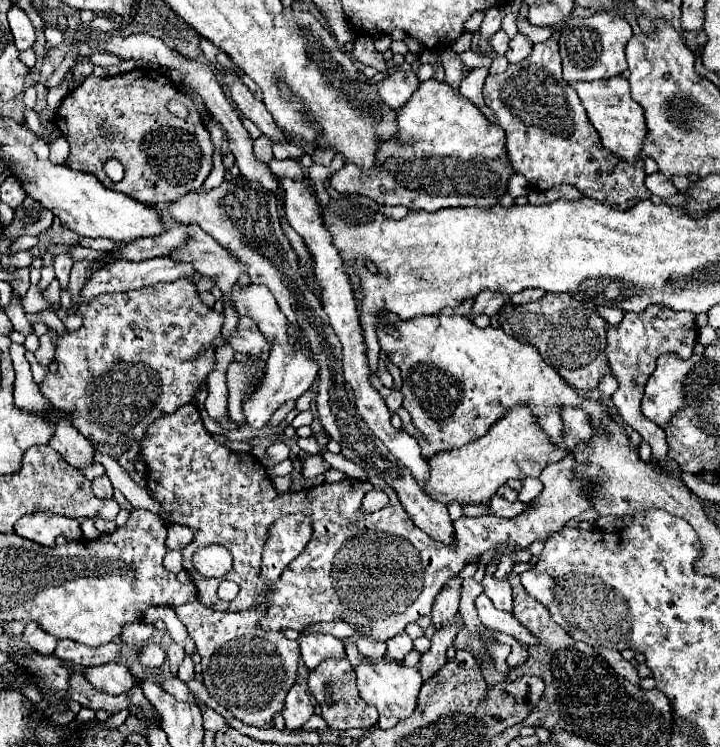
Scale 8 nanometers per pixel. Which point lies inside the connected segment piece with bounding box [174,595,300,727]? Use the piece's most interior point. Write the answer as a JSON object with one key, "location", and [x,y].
{"location":[248,670]}

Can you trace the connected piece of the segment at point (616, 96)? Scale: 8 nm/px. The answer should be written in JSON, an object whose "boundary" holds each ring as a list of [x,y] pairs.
{"boundary":[[[616,75],[606,81],[590,81],[590,83],[576,81],[572,87],[576,89],[576,93],[584,105],[588,119],[596,127],[602,145],[606,149],[610,149],[614,155],[618,155],[620,159],[624,159],[626,163],[634,165],[644,153],[644,141],[648,135],[648,127],[646,127],[644,109],[630,97],[628,81],[620,75]]]}

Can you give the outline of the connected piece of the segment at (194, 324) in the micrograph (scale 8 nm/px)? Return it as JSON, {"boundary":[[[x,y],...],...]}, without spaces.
{"boundary":[[[76,261],[70,273],[68,293],[72,303],[78,305],[78,315],[82,317],[82,327],[78,331],[68,331],[58,335],[54,361],[58,363],[56,373],[50,373],[40,389],[44,397],[66,417],[68,421],[92,443],[102,443],[114,447],[140,445],[146,437],[148,425],[162,415],[174,413],[174,409],[188,405],[196,399],[200,387],[206,383],[208,375],[216,367],[216,357],[212,341],[218,337],[224,315],[216,313],[212,307],[204,305],[196,293],[190,279],[178,279],[172,283],[158,283],[126,293],[104,293],[94,297],[90,303],[82,301],[82,287],[88,277],[92,277],[104,265],[98,261]]]}

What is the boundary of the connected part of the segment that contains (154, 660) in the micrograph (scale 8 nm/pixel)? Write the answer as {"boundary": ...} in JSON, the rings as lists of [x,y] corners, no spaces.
{"boundary":[[[148,643],[146,647],[138,649],[138,655],[140,655],[140,663],[146,665],[146,667],[150,667],[150,669],[158,669],[166,661],[164,649],[158,647],[158,645],[154,645],[154,643]]]}

